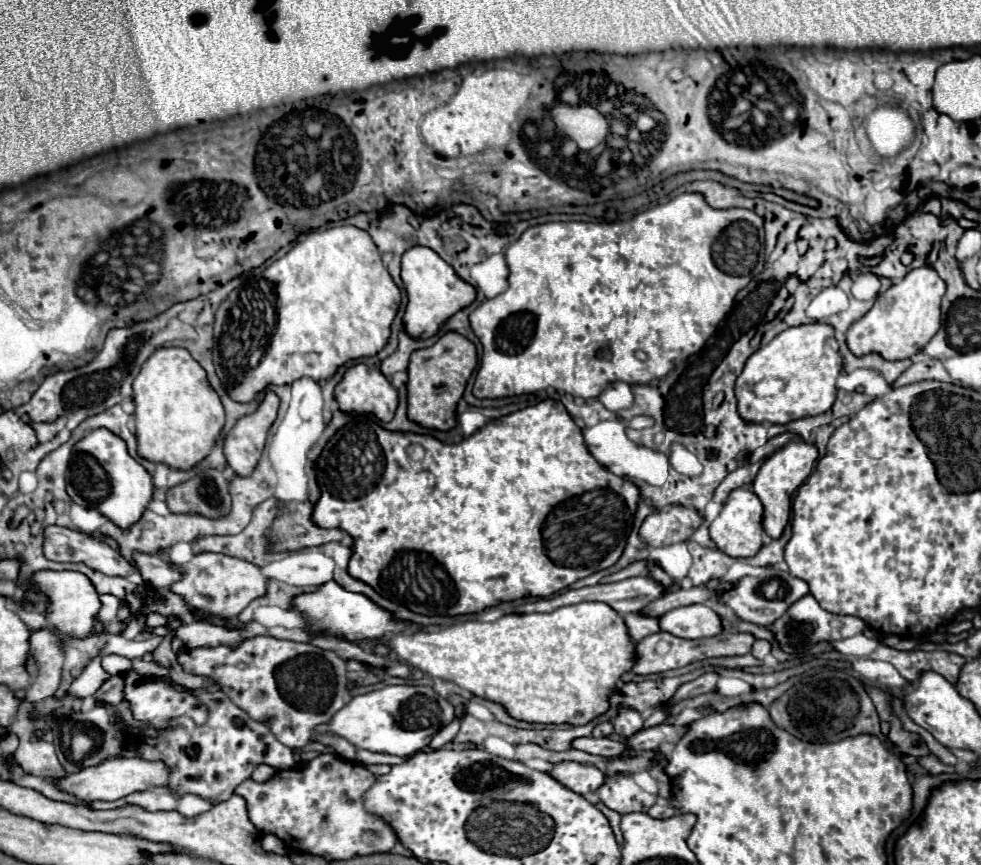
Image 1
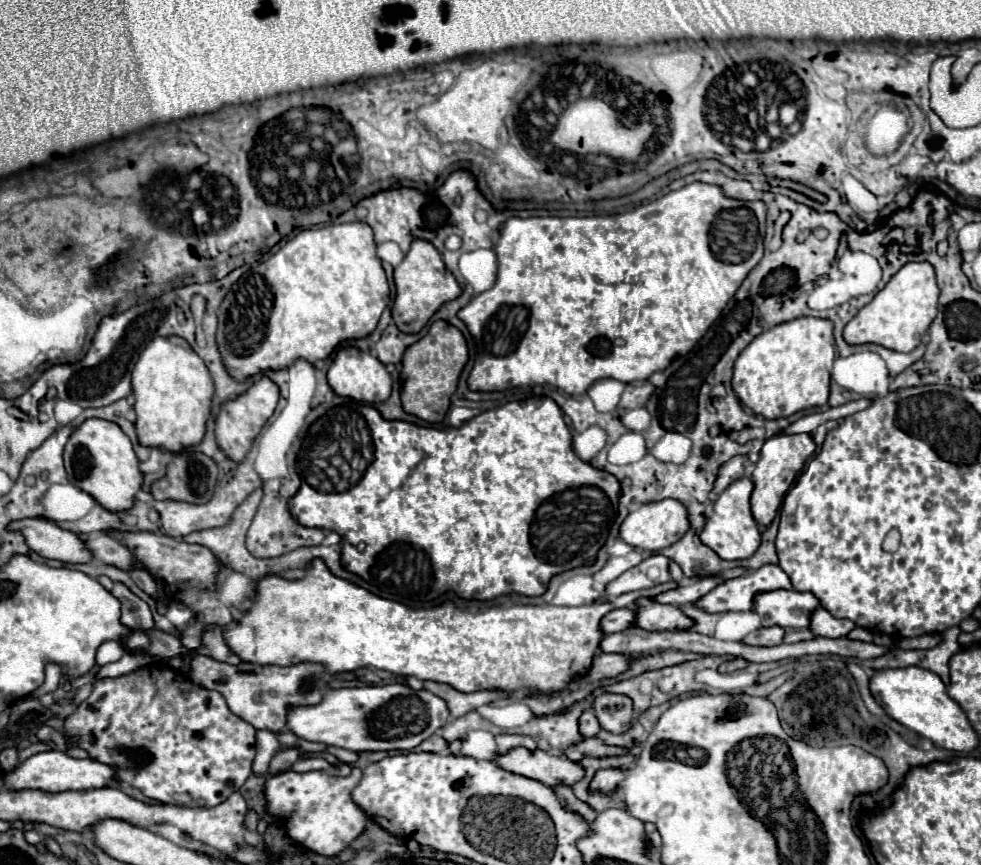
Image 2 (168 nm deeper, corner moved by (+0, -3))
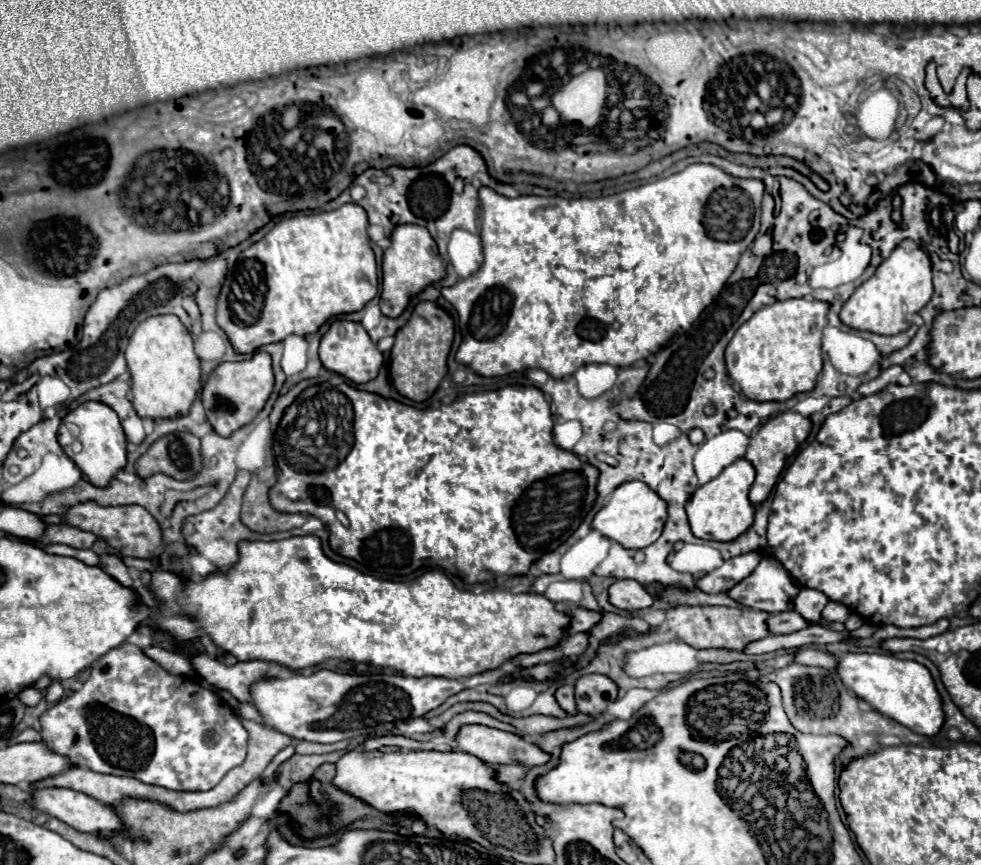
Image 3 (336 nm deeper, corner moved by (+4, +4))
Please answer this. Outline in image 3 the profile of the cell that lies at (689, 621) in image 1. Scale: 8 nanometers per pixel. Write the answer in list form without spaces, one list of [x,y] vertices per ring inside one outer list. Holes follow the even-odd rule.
[[[620,579],[610,587],[610,603],[622,611],[640,611],[654,605],[654,597],[632,579]]]

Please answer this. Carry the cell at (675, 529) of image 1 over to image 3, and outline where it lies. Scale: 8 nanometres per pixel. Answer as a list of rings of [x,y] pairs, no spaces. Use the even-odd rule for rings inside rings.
[[[630,481],[620,485],[612,493],[608,505],[604,505],[604,509],[596,513],[592,527],[598,529],[604,537],[628,549],[644,549],[660,537],[660,531],[664,529],[664,519],[668,519],[668,507],[664,507],[664,499],[660,499],[660,495],[656,495],[656,491],[652,491],[646,483]]]

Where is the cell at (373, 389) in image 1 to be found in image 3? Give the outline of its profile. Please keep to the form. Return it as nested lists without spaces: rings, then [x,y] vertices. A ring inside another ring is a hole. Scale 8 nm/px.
[[[336,319],[320,341],[320,361],[328,371],[334,371],[334,373],[350,379],[352,383],[360,385],[360,383],[368,383],[368,381],[376,379],[376,375],[384,363],[384,357],[376,349],[376,343],[372,343],[370,335],[366,333],[366,329],[360,323]]]

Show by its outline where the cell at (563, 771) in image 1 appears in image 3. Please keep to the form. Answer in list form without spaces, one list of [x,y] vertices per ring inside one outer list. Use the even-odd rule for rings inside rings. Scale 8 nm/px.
[[[484,725],[462,727],[456,737],[460,751],[472,753],[474,757],[490,765],[524,765],[538,767],[550,761],[550,755],[538,745],[524,741],[516,733],[490,729]]]

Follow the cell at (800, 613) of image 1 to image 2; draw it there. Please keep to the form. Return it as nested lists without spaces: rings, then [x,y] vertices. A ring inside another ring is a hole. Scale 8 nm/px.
[[[820,608],[816,610],[816,614],[812,614],[812,626],[810,630],[818,636],[826,636],[826,638],[844,638],[856,624],[852,620],[840,620],[834,618],[828,610]]]

